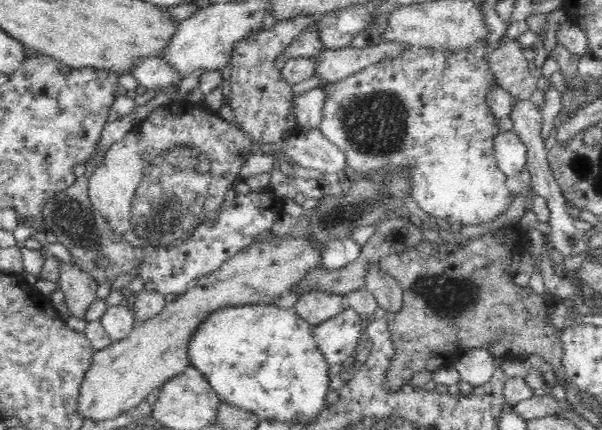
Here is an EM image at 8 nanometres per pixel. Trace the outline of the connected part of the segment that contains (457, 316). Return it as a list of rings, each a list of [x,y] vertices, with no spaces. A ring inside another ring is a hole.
[[[500,228],[497,230],[498,231],[495,233],[488,232],[478,238],[466,240],[466,242],[462,244],[457,244],[455,241],[435,243],[435,241],[431,242],[425,240],[413,250],[402,252],[399,255],[392,254],[380,260],[379,272],[390,275],[390,277],[399,283],[403,290],[404,308],[401,309],[401,312],[395,313],[393,316],[386,316],[388,329],[389,332],[392,333],[393,344],[395,344],[395,359],[393,359],[391,369],[389,369],[389,375],[387,375],[387,386],[389,386],[391,390],[400,388],[403,384],[407,383],[411,377],[415,377],[417,373],[421,373],[421,371],[425,371],[425,369],[434,372],[440,367],[453,364],[463,350],[481,347],[484,347],[492,356],[513,355],[513,357],[517,357],[517,355],[538,355],[539,357],[544,357],[545,363],[551,365],[551,371],[553,371],[555,377],[557,377],[561,383],[569,383],[569,381],[571,381],[569,376],[567,376],[565,366],[563,366],[565,350],[563,350],[563,344],[561,344],[560,340],[563,330],[557,331],[551,323],[546,324],[542,321],[544,309],[545,306],[547,306],[545,299],[543,296],[534,292],[530,287],[517,287],[517,285],[511,281],[511,263],[512,257],[515,255],[512,254],[512,251],[524,251],[524,233],[521,232],[520,235],[515,236],[513,234],[508,234],[511,232],[506,232]]]

